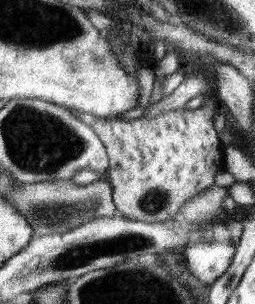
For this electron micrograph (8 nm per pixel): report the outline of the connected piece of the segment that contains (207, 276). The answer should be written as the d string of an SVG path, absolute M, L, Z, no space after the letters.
M232 241L196 242L186 246L184 258L196 279L212 285L230 268L236 249Z

